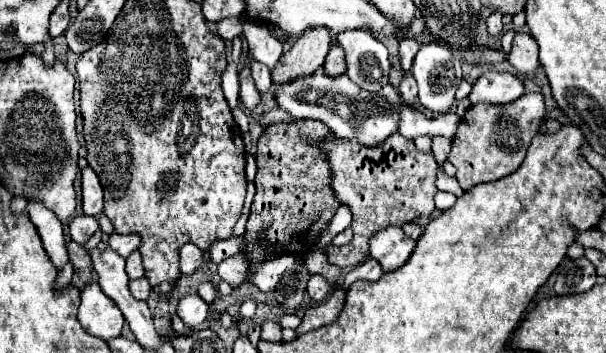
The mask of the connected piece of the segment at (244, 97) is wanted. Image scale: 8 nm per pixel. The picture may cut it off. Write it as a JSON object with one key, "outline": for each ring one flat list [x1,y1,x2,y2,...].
{"outline":[[248,59,246,67,240,71,240,101,244,103,246,109,252,111,254,107,260,105,260,93,255,87,250,69,248,69,248,67,250,67,250,61,252,61,252,59]]}

